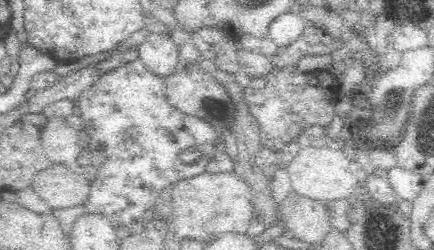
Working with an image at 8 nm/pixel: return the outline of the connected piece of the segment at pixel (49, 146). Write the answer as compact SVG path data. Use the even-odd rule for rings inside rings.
M50 118L41 130L43 151L52 163L72 165L80 155L78 132L63 118Z

